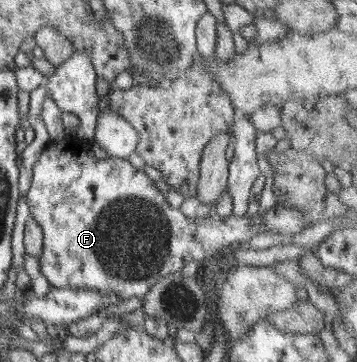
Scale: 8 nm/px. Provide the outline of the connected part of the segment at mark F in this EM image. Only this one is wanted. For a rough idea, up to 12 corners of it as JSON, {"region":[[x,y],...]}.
{"region":[[51,140],[33,165],[39,271],[143,299],[259,231],[276,206],[187,217],[126,159]]}

